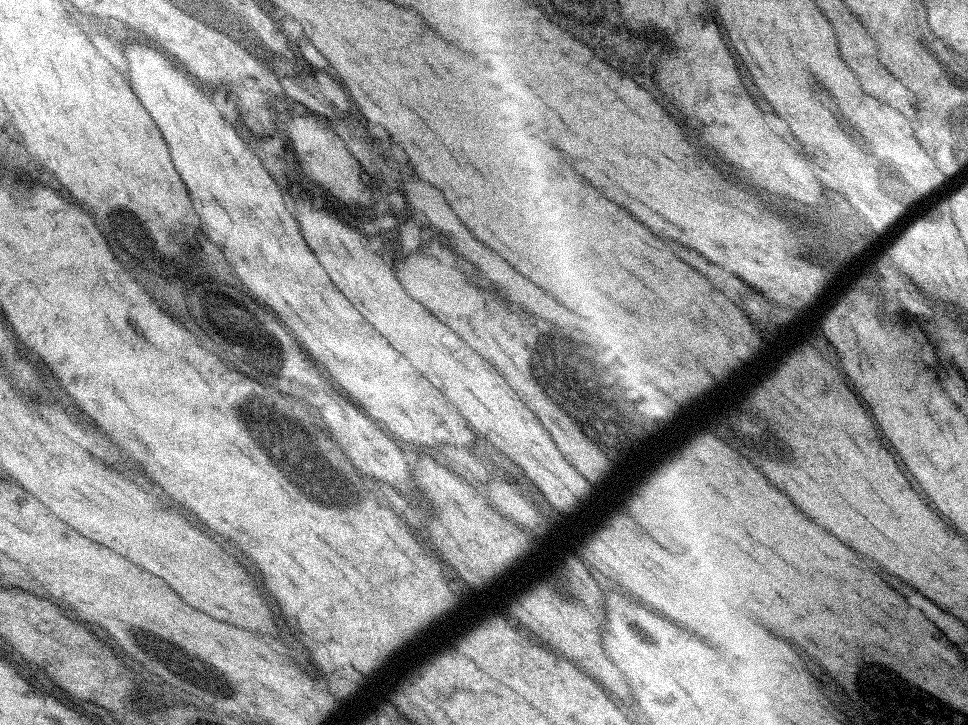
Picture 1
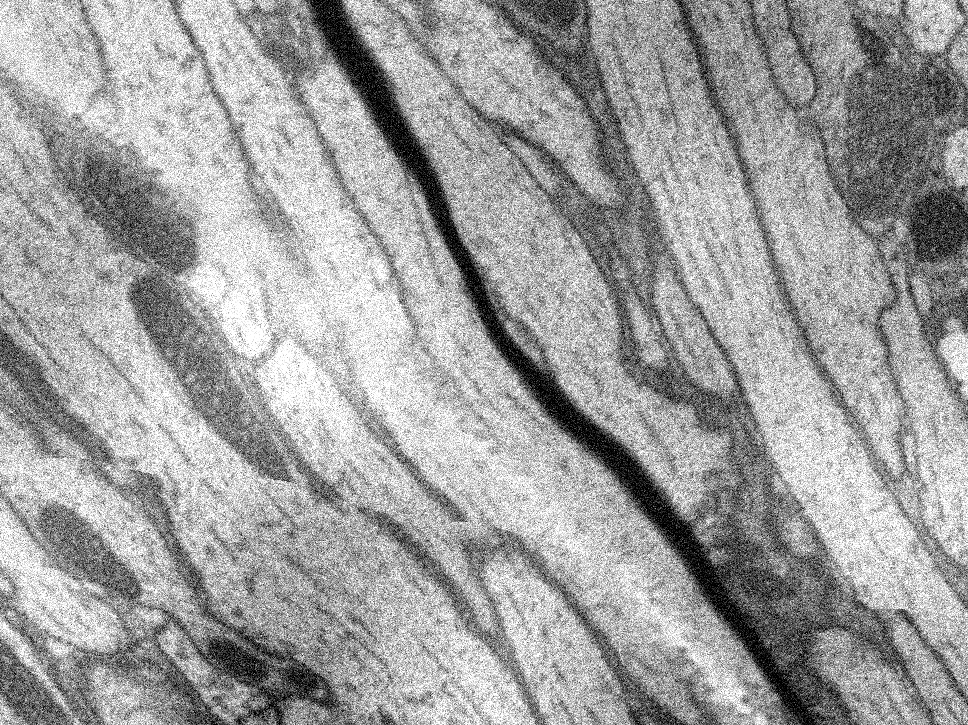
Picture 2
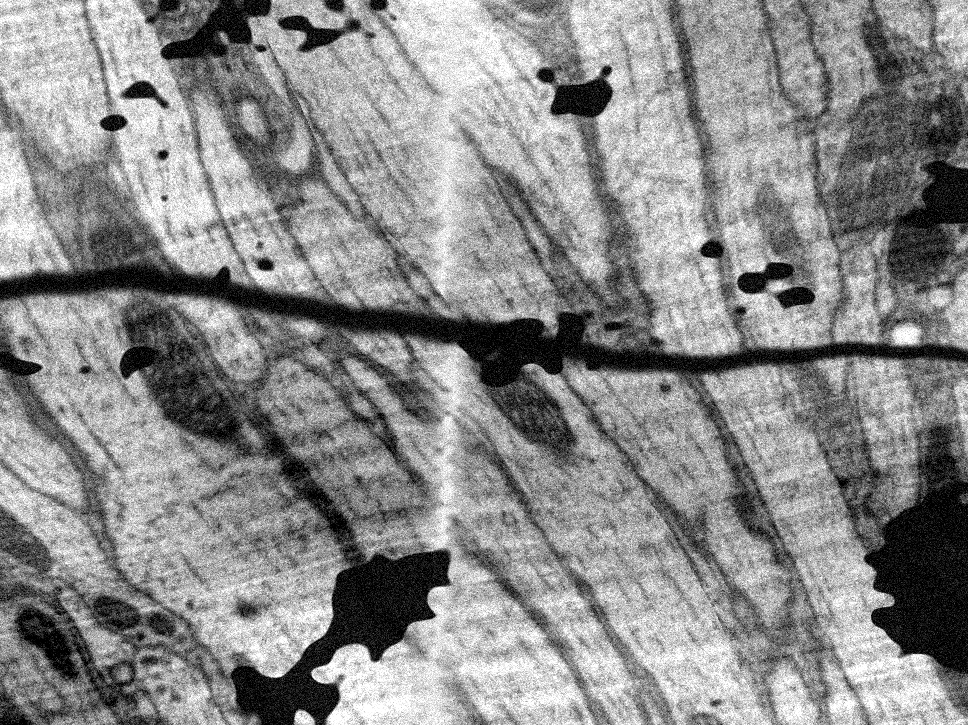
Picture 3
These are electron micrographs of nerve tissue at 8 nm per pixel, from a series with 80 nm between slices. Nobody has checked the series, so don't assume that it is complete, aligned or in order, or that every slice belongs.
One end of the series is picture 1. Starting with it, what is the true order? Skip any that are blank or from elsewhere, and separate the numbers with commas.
1, 3, 2

